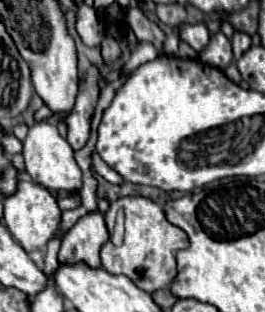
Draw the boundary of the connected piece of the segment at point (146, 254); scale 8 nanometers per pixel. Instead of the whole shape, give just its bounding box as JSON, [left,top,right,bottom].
[101,196,189,293]

